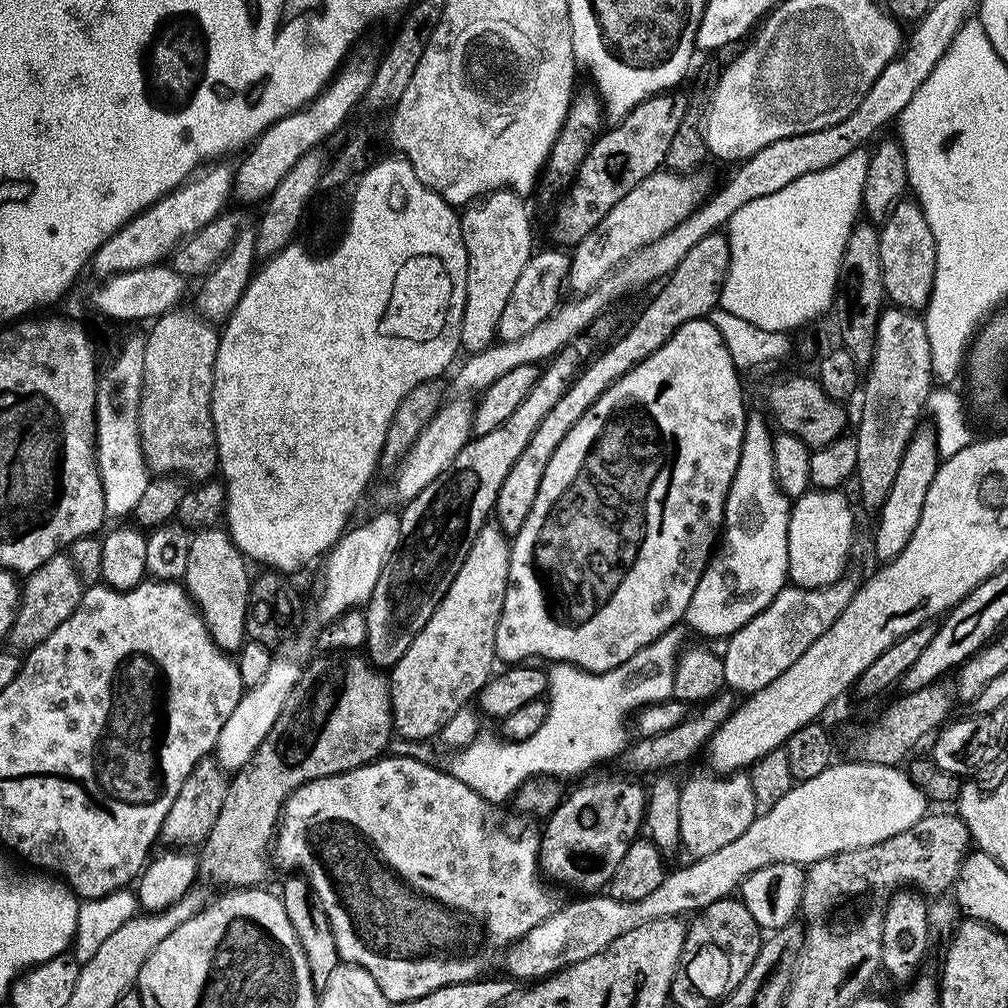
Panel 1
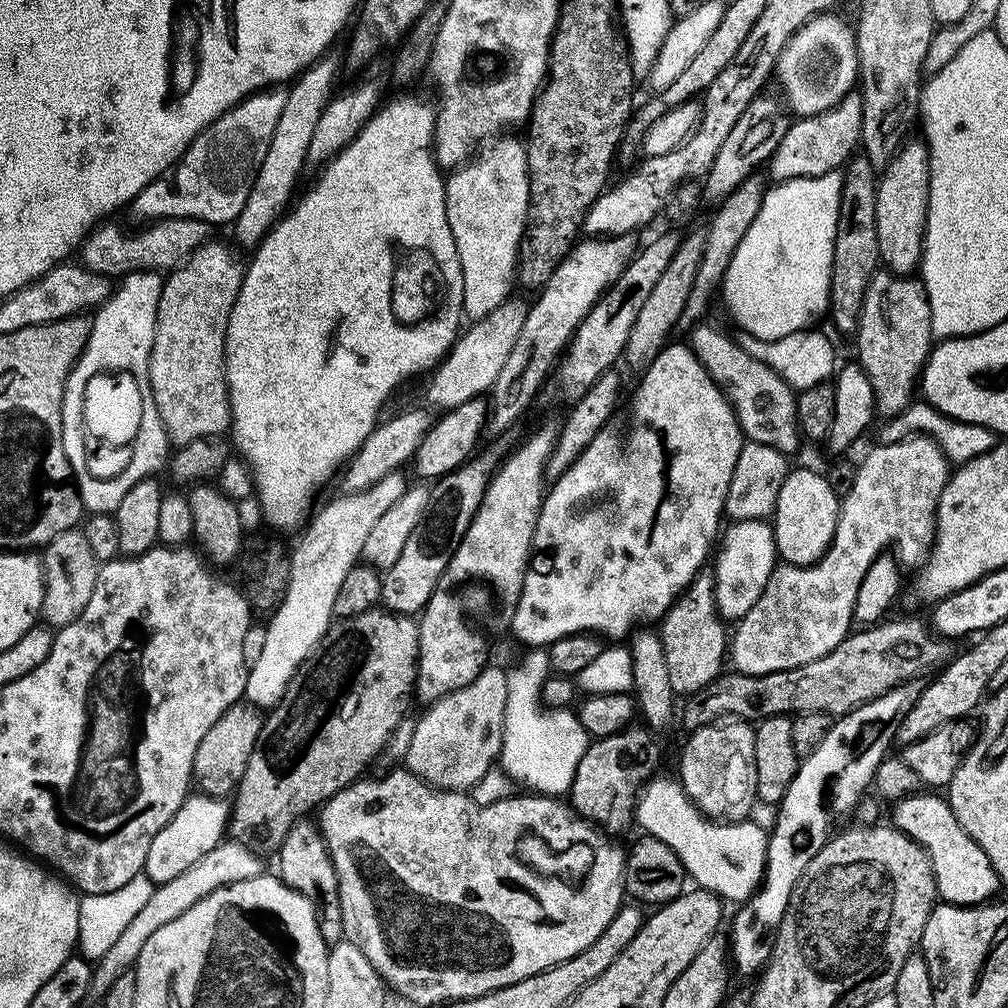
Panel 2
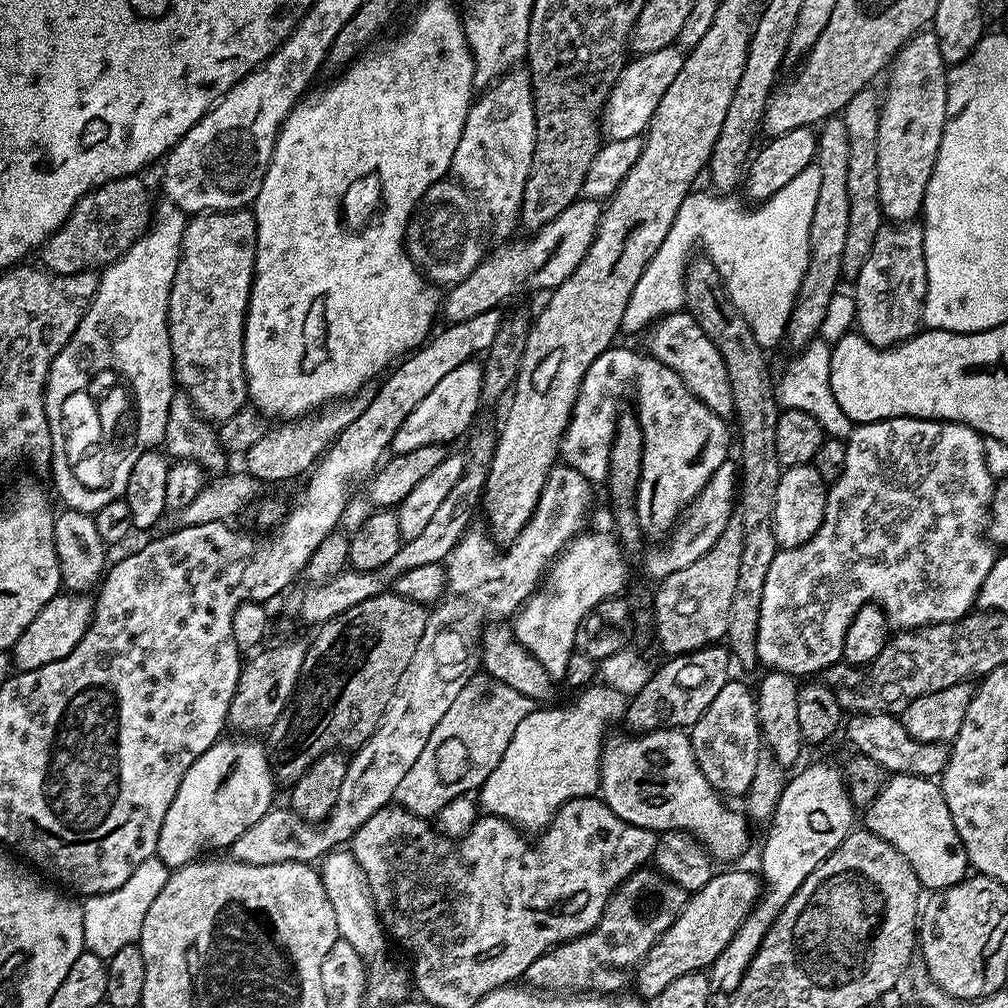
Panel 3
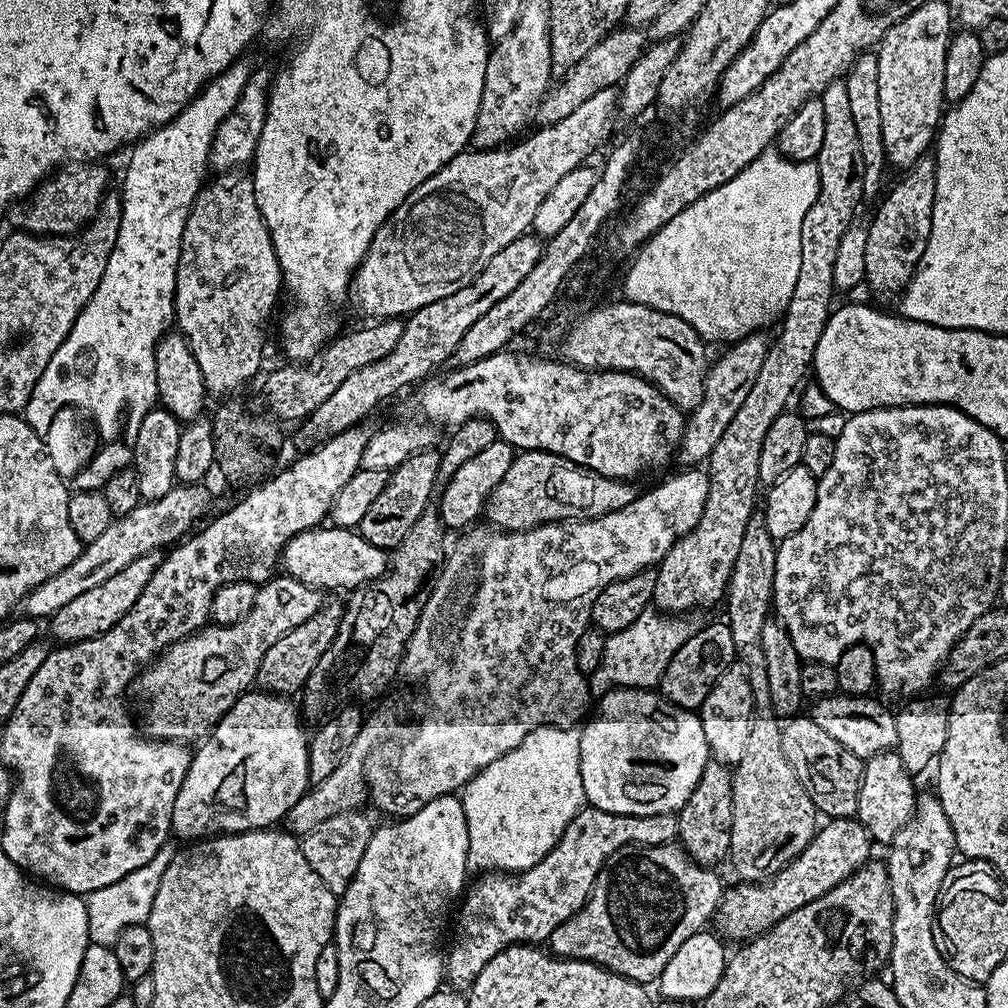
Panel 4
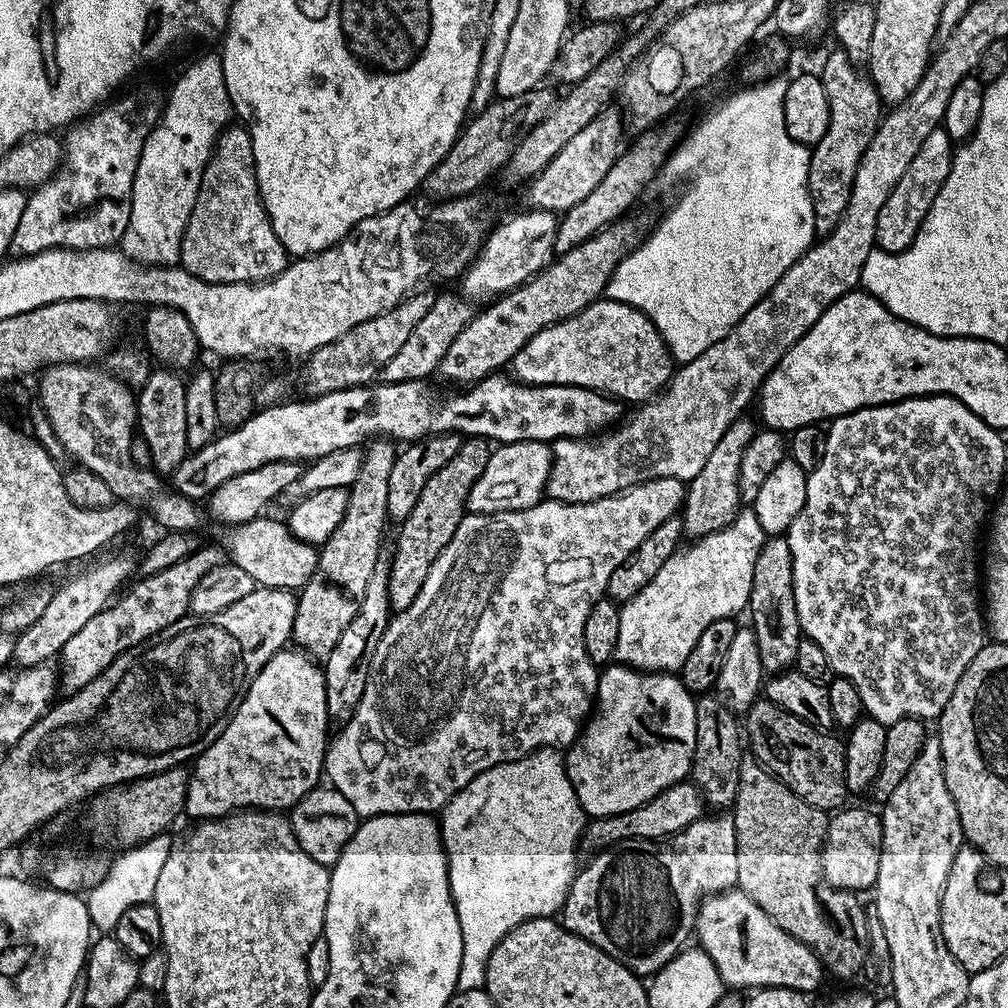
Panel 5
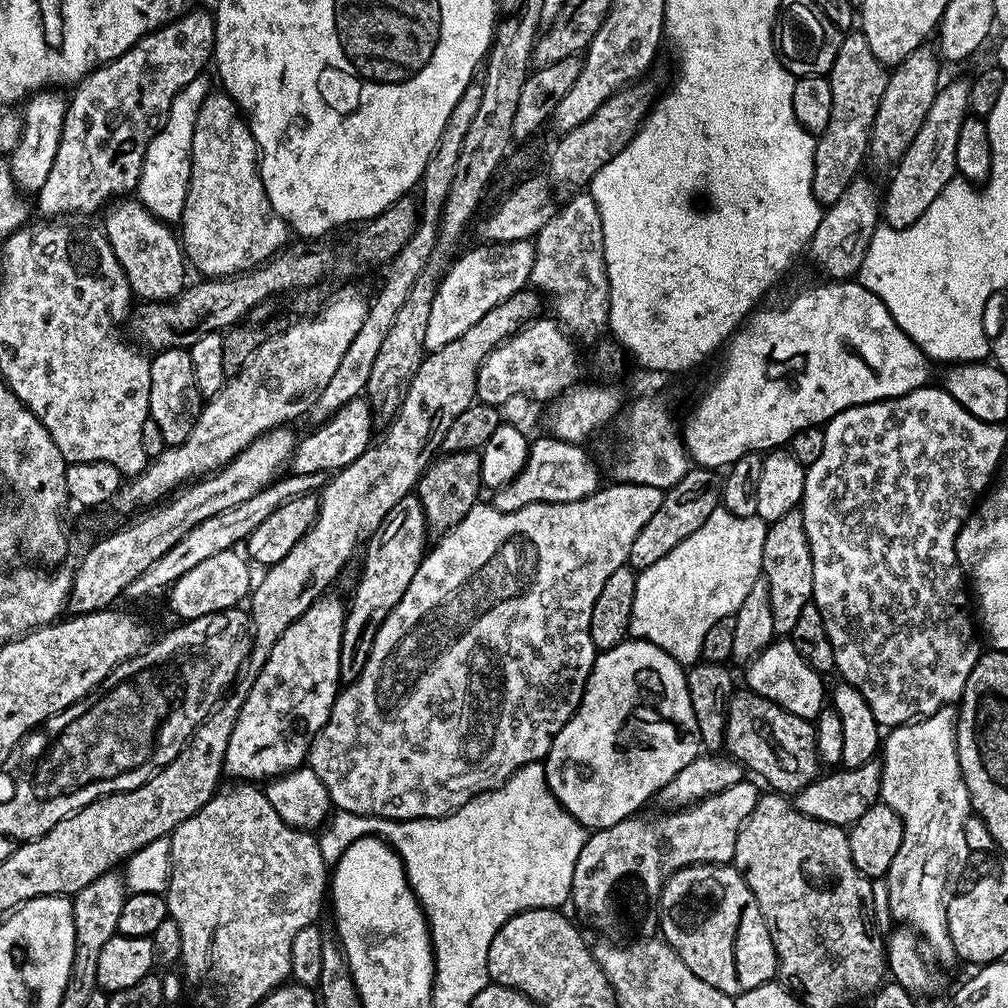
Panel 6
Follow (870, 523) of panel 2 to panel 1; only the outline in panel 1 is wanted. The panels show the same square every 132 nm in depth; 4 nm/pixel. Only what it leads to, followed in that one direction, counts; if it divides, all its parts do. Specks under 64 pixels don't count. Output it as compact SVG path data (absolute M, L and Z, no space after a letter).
M842 578L825 588L784 587L750 622L746 622L731 636L727 637L728 649L722 657L724 661L724 683L733 693L751 694L762 690L778 674L790 670L830 626L846 610L850 598L856 593L857 585L848 578Z

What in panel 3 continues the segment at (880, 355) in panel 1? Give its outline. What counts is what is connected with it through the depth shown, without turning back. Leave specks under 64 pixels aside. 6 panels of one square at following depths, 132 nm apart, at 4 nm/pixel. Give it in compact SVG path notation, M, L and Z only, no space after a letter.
M885 222L870 246L866 262L854 281L856 288L856 324L860 335L878 349L893 348L921 331L924 319L924 299L928 293L926 258L924 257L924 226L920 222Z

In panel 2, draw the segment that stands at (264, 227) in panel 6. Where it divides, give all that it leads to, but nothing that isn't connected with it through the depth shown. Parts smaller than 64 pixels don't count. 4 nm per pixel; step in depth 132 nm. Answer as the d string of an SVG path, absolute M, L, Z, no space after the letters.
M209 242L194 250L194 254L190 254L190 258L180 267L173 268L167 273L162 294L158 298L154 346L150 350L148 377L154 402L158 406L158 414L162 414L162 426L166 426L169 441L176 446L195 440L223 437L232 423L228 379L224 373L224 347L230 310L234 310L240 283L244 281L246 264L243 259L240 261L241 253L231 243L228 244Z

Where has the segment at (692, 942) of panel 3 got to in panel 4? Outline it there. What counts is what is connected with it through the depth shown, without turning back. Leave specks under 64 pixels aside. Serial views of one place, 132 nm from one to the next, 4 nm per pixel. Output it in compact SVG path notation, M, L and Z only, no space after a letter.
M832 818L827 823L777 876L766 882L736 882L733 888L723 889L714 928L725 941L747 942L770 931L786 914L806 906L806 902L814 902L814 898L822 898L822 894L834 890L834 886L869 863L874 841L859 820Z

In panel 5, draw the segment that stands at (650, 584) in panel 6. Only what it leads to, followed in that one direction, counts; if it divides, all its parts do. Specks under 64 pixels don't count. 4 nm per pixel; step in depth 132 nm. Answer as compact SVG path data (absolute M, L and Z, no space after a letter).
M742 510L722 530L693 539L689 548L684 546L677 550L666 566L662 566L662 570L658 570L658 574L654 574L654 578L650 578L650 582L646 582L634 598L620 605L615 663L635 668L638 672L679 673L686 658L690 658L690 650L698 646L698 638L702 638L702 630L706 630L706 626L739 617L739 612L747 609L750 586L754 582L754 562L765 539L755 512Z

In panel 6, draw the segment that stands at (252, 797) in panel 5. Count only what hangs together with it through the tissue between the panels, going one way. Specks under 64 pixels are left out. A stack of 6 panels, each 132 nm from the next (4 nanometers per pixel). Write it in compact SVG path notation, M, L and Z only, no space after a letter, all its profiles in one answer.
M332 595L315 600L310 610L284 631L274 642L262 670L255 673L256 681L244 696L230 746L226 746L224 770L233 781L267 782L296 770L308 758L310 736L304 732L324 731L342 684L340 647L346 604Z

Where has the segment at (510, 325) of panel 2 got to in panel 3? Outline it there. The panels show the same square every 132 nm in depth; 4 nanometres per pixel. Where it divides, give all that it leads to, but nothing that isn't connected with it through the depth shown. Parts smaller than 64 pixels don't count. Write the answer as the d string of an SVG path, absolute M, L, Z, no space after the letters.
M469 362L450 370L450 374L446 374L446 378L442 378L442 382L438 382L438 386L434 386L434 390L430 390L430 394L426 394L426 398L422 398L414 410L410 410L406 422L398 426L398 434L394 434L392 439L391 451L409 452L431 444L447 445L448 440L455 436L463 437L469 431L467 428L471 426L476 411L482 408L480 391L483 381L484 370L479 363Z

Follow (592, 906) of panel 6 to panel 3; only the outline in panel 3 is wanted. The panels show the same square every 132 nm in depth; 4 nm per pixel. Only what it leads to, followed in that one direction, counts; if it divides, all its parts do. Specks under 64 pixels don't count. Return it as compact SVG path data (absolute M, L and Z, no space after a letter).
M648 866L637 868L614 890L595 928L565 944L555 944L528 967L527 987L549 994L619 993L633 969L679 918L685 899L686 893L662 873Z

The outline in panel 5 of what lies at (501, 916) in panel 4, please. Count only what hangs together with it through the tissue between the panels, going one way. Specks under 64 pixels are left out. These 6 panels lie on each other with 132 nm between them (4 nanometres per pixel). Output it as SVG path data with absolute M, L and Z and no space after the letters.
M681 782L671 784L663 792L659 792L654 798L650 798L648 804L638 806L634 810L619 812L613 816L601 816L593 819L585 827L582 837L583 847L591 850L603 850L611 845L627 842L629 840L654 840L661 841L673 836L675 832L684 832L686 826L701 819L705 815L706 805L703 795L695 783Z

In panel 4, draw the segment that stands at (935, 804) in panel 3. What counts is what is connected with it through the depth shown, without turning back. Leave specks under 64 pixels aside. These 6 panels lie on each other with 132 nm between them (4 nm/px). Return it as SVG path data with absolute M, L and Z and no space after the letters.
M895 751L867 757L855 819L872 835L877 845L891 845L899 832L911 822L918 803L918 791L912 780L913 773L906 771Z

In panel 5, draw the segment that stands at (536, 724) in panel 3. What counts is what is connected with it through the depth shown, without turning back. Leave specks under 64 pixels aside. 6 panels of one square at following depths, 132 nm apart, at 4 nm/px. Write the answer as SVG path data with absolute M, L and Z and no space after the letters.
M539 748L521 760L496 764L478 774L444 805L438 823L448 859L448 886L462 930L462 966L456 987L465 992L484 987L490 954L510 930L539 916L555 917L563 909L578 871L576 847L582 844L586 813L574 794L565 757L557 749Z

